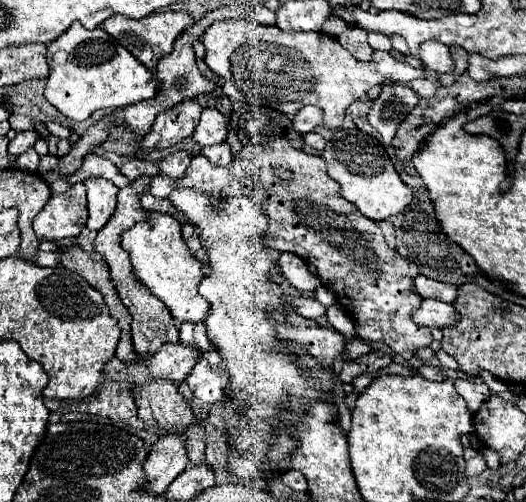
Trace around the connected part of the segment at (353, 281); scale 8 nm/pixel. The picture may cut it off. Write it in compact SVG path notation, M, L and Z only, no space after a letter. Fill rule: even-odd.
M277 137L271 143L259 143L259 145L243 145L241 153L233 157L233 161L225 167L209 163L207 157L197 155L193 157L187 177L183 177L183 185L191 185L203 191L211 191L215 195L251 195L255 197L267 211L269 217L269 231L267 231L267 245L277 251L295 253L307 263L313 263L317 267L317 277L335 293L339 305L359 323L355 327L357 335L369 341L383 341L389 345L397 355L411 361L415 359L415 353L423 347L429 347L433 341L429 327L419 327L413 323L411 315L419 309L421 297L415 291L415 277L419 275L419 269L413 261L401 257L395 249L391 249L385 243L385 237L375 221L363 217L347 199L339 193L339 183L333 181L327 175L325 161L315 155L307 155L303 149L295 149L287 137ZM287 165L287 169L293 173L291 181L283 181L277 175L277 169Z

